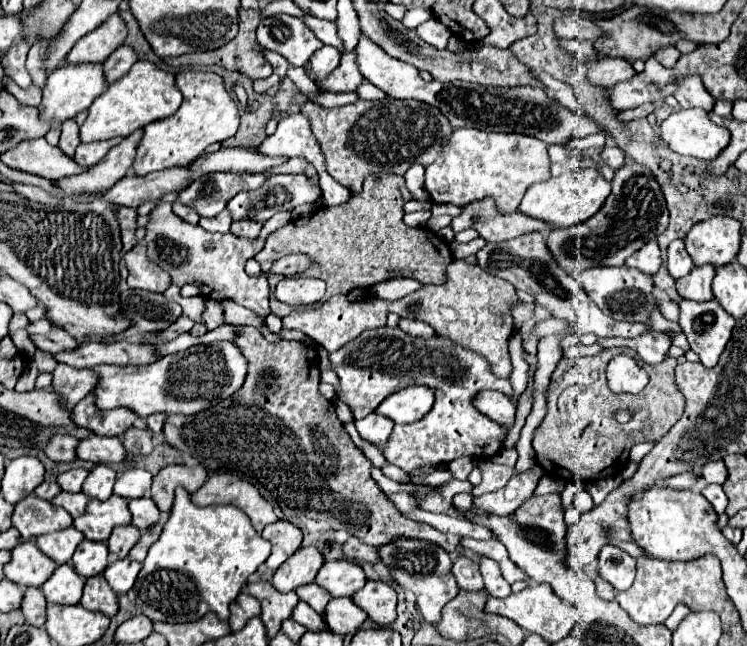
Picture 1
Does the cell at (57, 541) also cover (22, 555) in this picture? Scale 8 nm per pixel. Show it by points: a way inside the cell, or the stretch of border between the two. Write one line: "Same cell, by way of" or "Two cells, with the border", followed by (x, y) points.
Two cells, with the border (35, 541), (37, 548), (39, 548), (39, 550), (41, 550), (43, 554), (46, 554), (49, 558), (51, 558), (51, 560), (54, 560), (58, 565)

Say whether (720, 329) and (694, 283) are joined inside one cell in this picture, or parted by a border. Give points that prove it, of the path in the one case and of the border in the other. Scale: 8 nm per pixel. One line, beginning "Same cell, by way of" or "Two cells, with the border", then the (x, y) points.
Two cells, with the border (683, 299), (694, 300), (695, 302), (706, 302), (714, 299)

